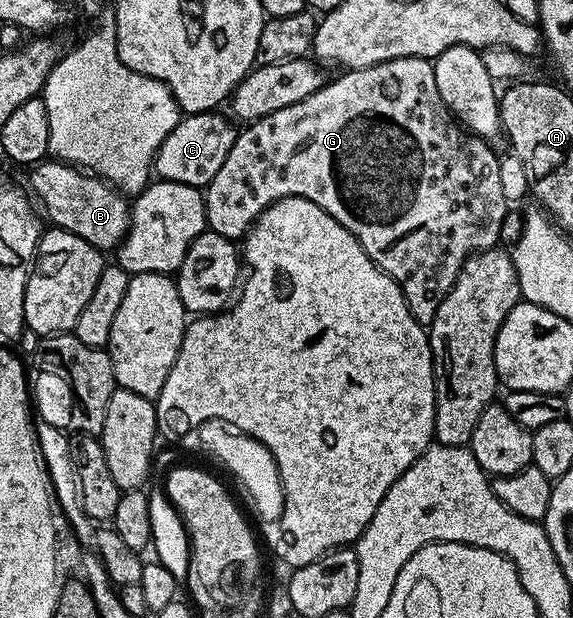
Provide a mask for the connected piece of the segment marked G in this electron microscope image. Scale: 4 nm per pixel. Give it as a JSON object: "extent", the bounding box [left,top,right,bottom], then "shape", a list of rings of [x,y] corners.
{"extent":[203,57,508,326],"shape":[[[403,57],[339,75],[314,91],[310,99],[282,107],[282,111],[274,111],[274,115],[266,115],[237,132],[226,163],[203,190],[207,228],[239,242],[276,201],[283,197],[310,199],[338,219],[356,236],[372,262],[393,277],[416,322],[431,326],[464,261],[484,249],[497,248],[496,240],[508,217],[500,161],[493,146],[457,124],[442,103],[429,58]]]}

